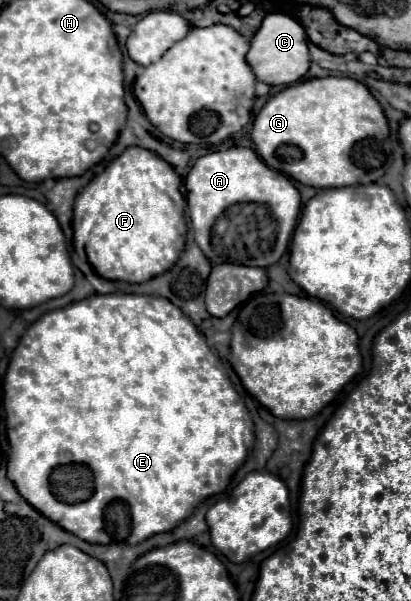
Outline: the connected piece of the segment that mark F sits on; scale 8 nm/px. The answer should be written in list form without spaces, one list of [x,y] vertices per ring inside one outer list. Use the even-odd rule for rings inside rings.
[[[127,147],[75,197],[72,218],[73,238],[71,241],[66,239],[68,253],[70,247],[74,248],[91,263],[96,273],[114,283],[117,281],[129,285],[143,283],[155,275],[165,273],[179,259],[187,239],[186,201],[179,189],[181,184],[182,179],[175,173],[175,169],[167,161],[163,161],[157,153],[151,153],[141,147]]]

